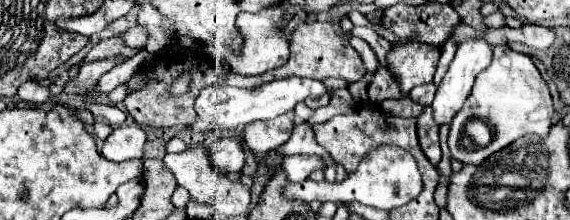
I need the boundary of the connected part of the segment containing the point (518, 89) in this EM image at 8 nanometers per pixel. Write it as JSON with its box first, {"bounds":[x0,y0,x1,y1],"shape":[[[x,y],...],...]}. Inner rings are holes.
{"bounds":[448,45,554,165],"shape":[[[498,45],[494,47],[492,63],[476,77],[472,93],[468,95],[464,107],[452,119],[452,127],[448,135],[450,155],[460,163],[480,165],[488,155],[507,147],[518,137],[524,137],[528,133],[546,137],[546,133],[550,133],[552,127],[552,115],[554,115],[554,105],[548,85],[544,83],[532,57],[512,51],[508,45]],[[472,117],[486,119],[492,125],[493,140],[486,147],[464,149],[464,121]]]}

